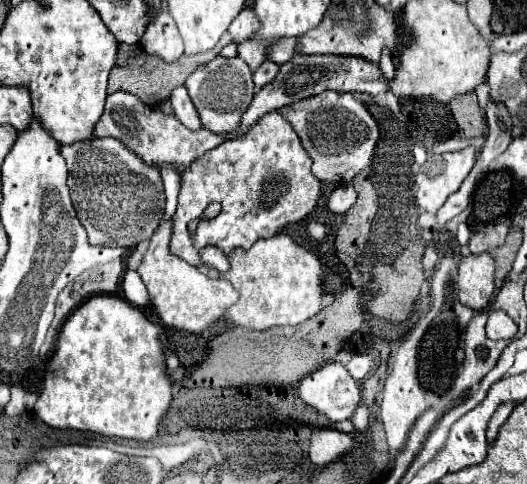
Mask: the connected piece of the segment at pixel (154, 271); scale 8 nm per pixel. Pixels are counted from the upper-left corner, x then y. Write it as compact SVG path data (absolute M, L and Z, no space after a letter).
M172 218L160 222L158 230L150 238L150 246L142 258L138 274L144 280L150 292L150 302L158 310L162 322L166 326L174 326L178 330L198 334L206 330L214 320L222 318L224 312L238 300L238 294L230 282L208 278L202 272L198 272L196 266L172 256L168 248L170 236L172 236Z

